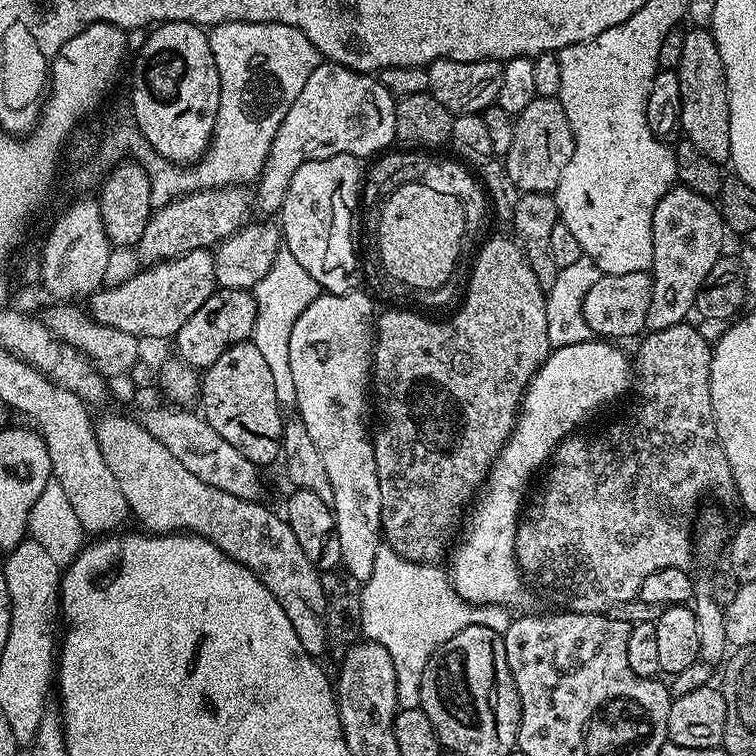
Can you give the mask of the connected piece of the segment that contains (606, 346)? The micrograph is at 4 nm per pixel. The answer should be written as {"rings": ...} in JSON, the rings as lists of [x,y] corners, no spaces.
{"rings":[[[593,338],[574,346],[553,348],[544,359],[544,365],[536,369],[524,392],[516,429],[492,464],[486,487],[471,509],[472,517],[470,512],[468,525],[466,520],[462,528],[464,541],[456,552],[454,575],[454,587],[461,600],[473,606],[501,604],[504,608],[516,608],[523,602],[526,580],[516,565],[516,526],[522,515],[520,502],[523,498],[525,501],[529,491],[528,479],[547,465],[560,441],[579,429],[576,427],[595,408],[610,403],[627,388],[629,391],[634,376],[629,353],[627,356],[612,344],[615,343]]]}

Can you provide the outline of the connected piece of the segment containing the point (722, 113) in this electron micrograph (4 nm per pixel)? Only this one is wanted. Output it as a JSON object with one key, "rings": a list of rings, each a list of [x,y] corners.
{"rings":[[[693,27],[684,32],[680,63],[680,128],[683,135],[713,163],[724,166],[730,160],[730,106],[726,74],[711,31]]]}

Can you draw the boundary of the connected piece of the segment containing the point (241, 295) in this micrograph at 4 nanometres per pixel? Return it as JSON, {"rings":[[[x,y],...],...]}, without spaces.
{"rings":[[[220,288],[213,292],[210,298],[206,298],[206,302],[202,302],[202,306],[198,306],[198,310],[194,310],[194,314],[190,314],[186,326],[182,326],[182,330],[176,333],[174,343],[180,347],[179,359],[194,369],[208,369],[218,358],[222,358],[222,354],[227,348],[245,343],[251,337],[255,330],[256,309],[256,299],[249,289]]]}

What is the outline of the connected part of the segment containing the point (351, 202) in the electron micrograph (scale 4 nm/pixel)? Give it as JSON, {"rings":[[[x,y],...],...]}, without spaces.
{"rings":[[[338,154],[298,166],[278,213],[282,244],[321,289],[334,296],[353,291],[360,280],[356,244],[352,241],[352,211],[362,192],[360,164],[357,157]]]}

